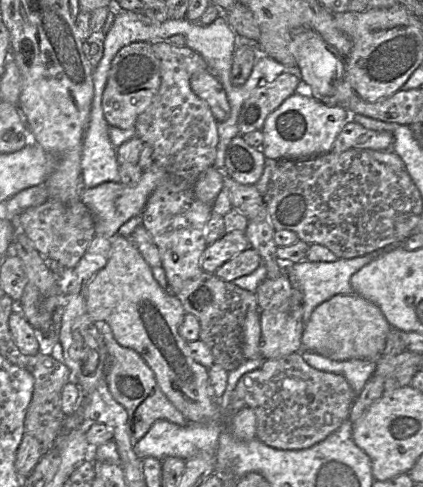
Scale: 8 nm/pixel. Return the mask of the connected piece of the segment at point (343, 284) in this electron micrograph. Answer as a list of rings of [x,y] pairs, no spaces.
[[[396,242],[385,246],[382,249],[378,249],[372,253],[352,258],[338,258],[338,260],[333,262],[310,262],[308,260],[302,260],[297,263],[293,263],[289,260],[281,260],[278,258],[277,264],[287,274],[291,285],[293,282],[298,282],[303,291],[303,323],[306,324],[313,312],[313,310],[323,303],[324,301],[330,299],[334,295],[343,294],[351,295],[354,294],[353,289],[350,284],[350,279],[353,274],[359,271],[363,266],[367,265],[371,261],[375,260],[382,254],[392,251],[403,245],[404,242]]]

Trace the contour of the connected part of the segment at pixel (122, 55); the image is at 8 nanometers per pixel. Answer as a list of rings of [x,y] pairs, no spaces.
[[[136,42],[120,49],[111,62],[102,95],[103,114],[108,125],[125,130],[133,128],[138,116],[151,104],[160,84],[159,61],[152,44]]]

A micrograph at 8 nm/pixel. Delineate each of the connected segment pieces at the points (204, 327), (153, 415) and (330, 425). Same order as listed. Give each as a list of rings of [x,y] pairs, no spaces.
[[[202,271],[197,277],[192,278],[186,285],[178,290],[177,298],[181,301],[186,313],[191,313],[200,322],[199,339],[209,348],[215,365],[219,365],[227,372],[237,369],[245,358],[242,352],[243,325],[248,312],[260,311],[256,294],[242,289],[233,282],[222,280],[215,273]]]
[[[97,321],[95,325],[101,333],[107,348],[106,380],[109,391],[114,400],[126,409],[130,435],[133,439],[136,442],[140,440],[153,423],[159,419],[164,419],[181,426],[186,425],[188,421],[161,391],[154,372],[142,356],[135,350],[120,345],[107,322]]]
[[[294,352],[292,354],[275,358],[275,359],[266,359],[257,369],[250,371],[244,374],[237,382],[235,389],[232,392],[232,401],[243,400],[245,404],[250,407],[255,415],[257,420],[257,438],[263,442],[265,445],[281,449],[281,450],[302,450],[310,448],[311,446],[323,441],[327,436],[339,428],[339,426],[349,417],[350,409],[353,402],[355,401],[357,395],[354,390],[351,388],[347,380],[339,374],[332,372],[325,372],[317,370],[309,366],[303,359],[300,353]]]

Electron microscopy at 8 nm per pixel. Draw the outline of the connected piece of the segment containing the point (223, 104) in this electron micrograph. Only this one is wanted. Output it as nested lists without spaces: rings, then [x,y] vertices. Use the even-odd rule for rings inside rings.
[[[210,70],[195,73],[191,78],[191,89],[208,103],[217,122],[229,118],[230,104],[226,92],[219,79]]]

